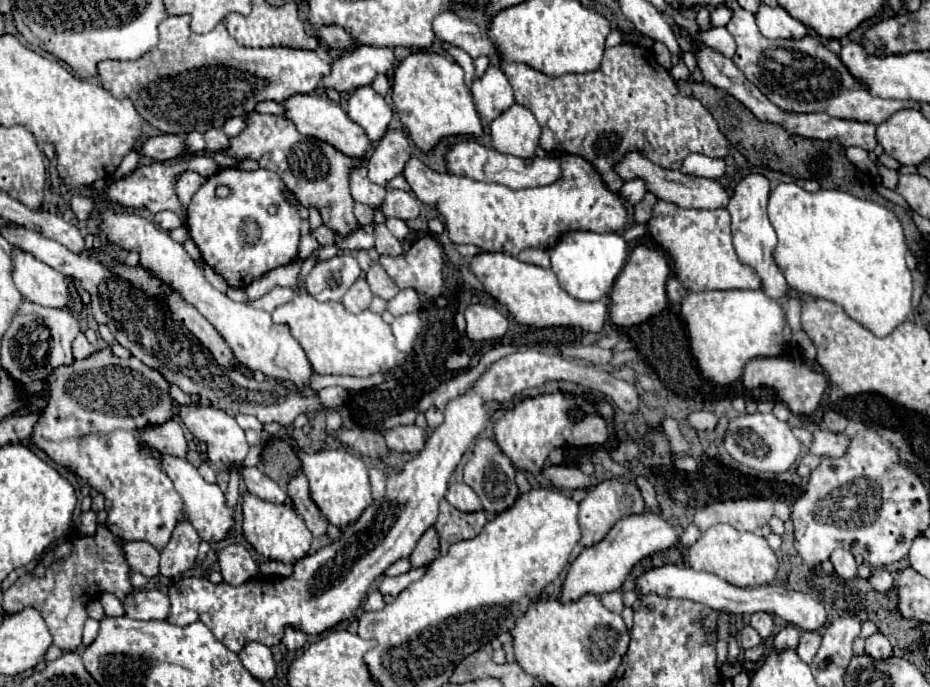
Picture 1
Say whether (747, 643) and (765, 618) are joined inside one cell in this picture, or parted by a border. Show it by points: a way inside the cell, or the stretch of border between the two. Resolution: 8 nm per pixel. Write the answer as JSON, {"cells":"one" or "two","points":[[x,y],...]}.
{"cells":"two","points":[[747,622],[760,634],[760,637],[762,637],[762,639],[765,642]]}

